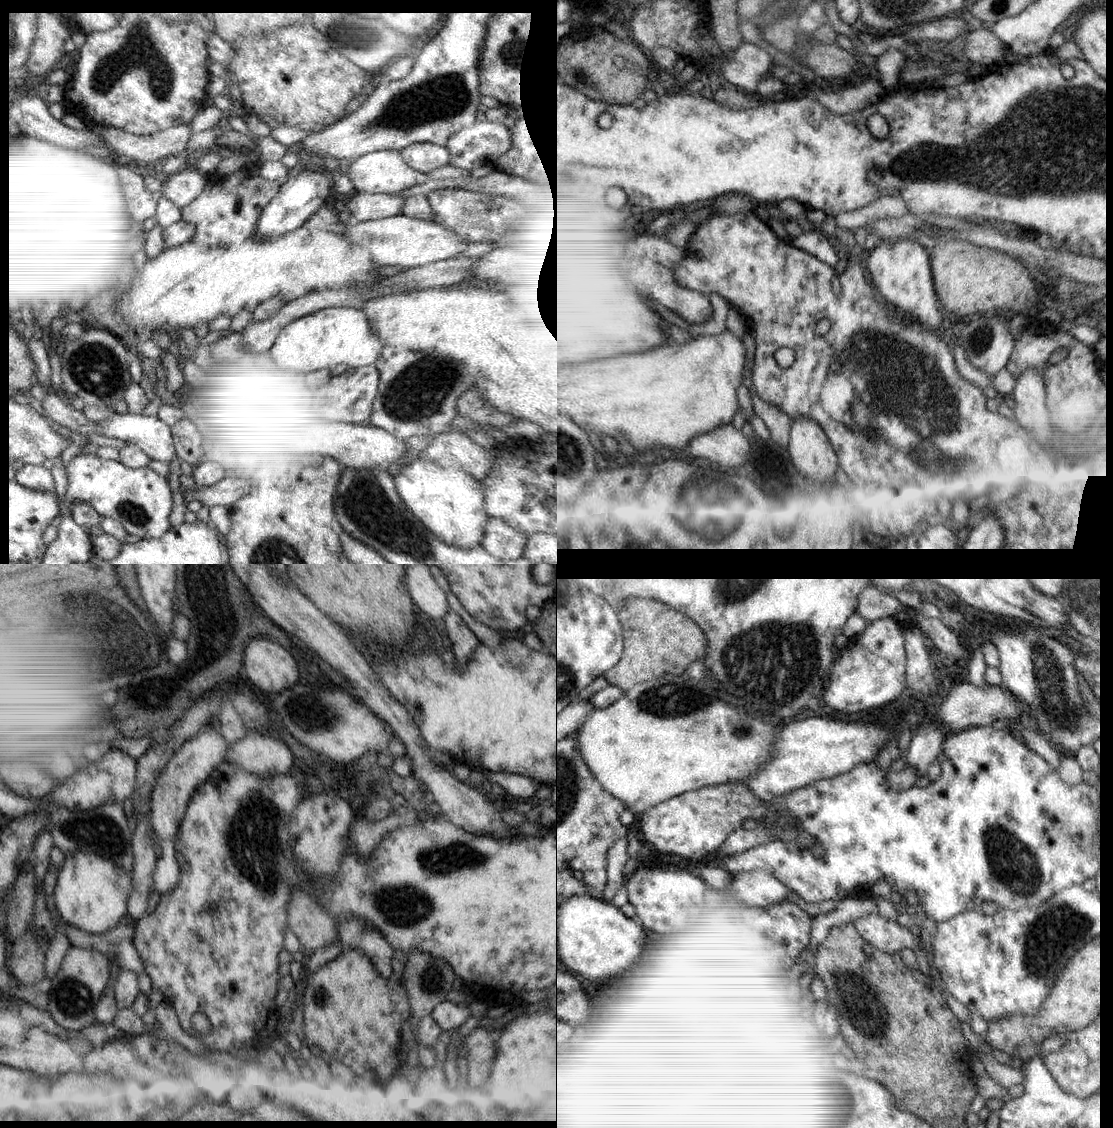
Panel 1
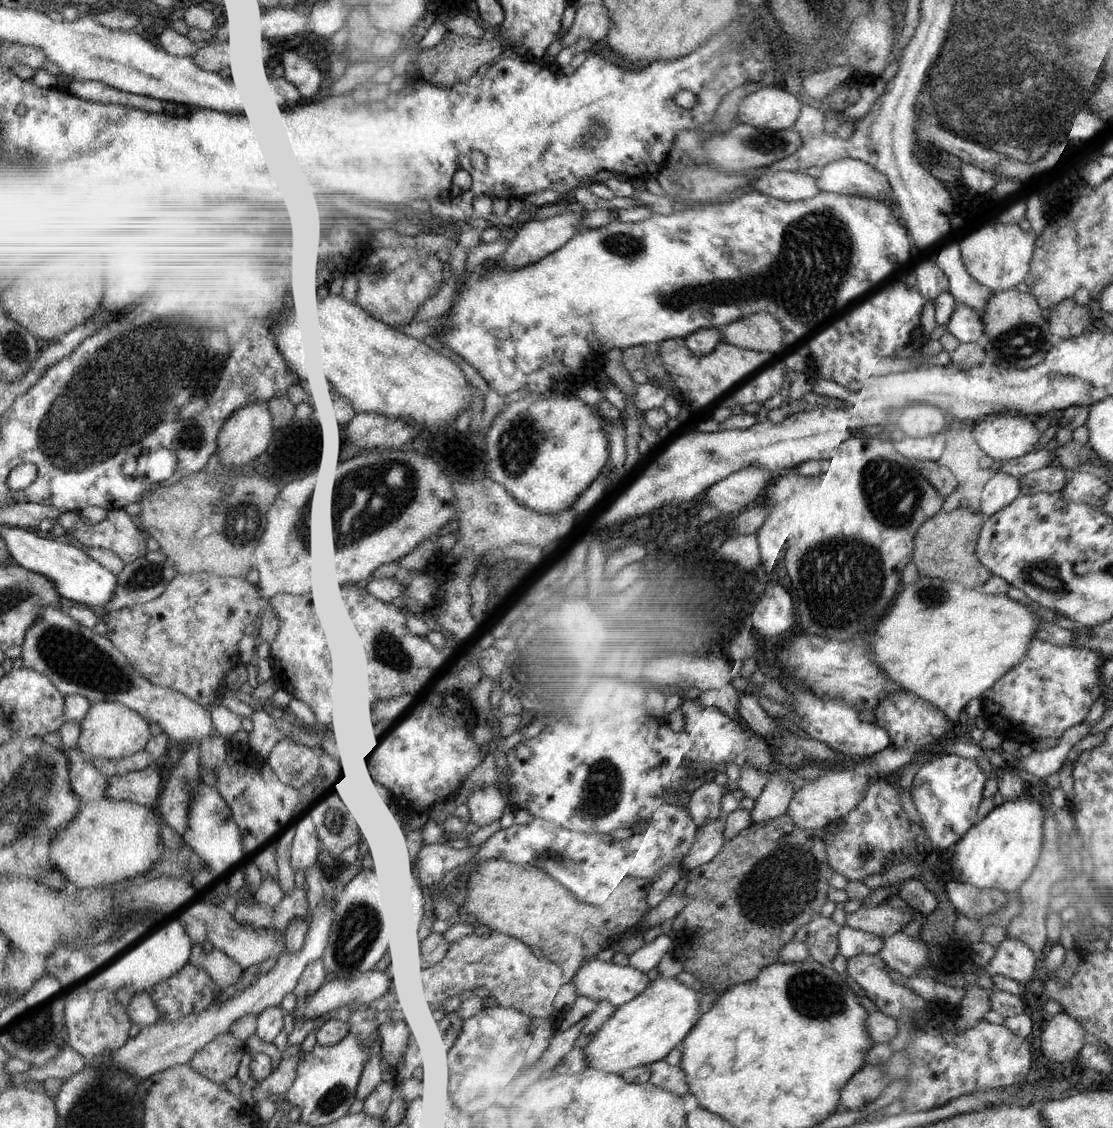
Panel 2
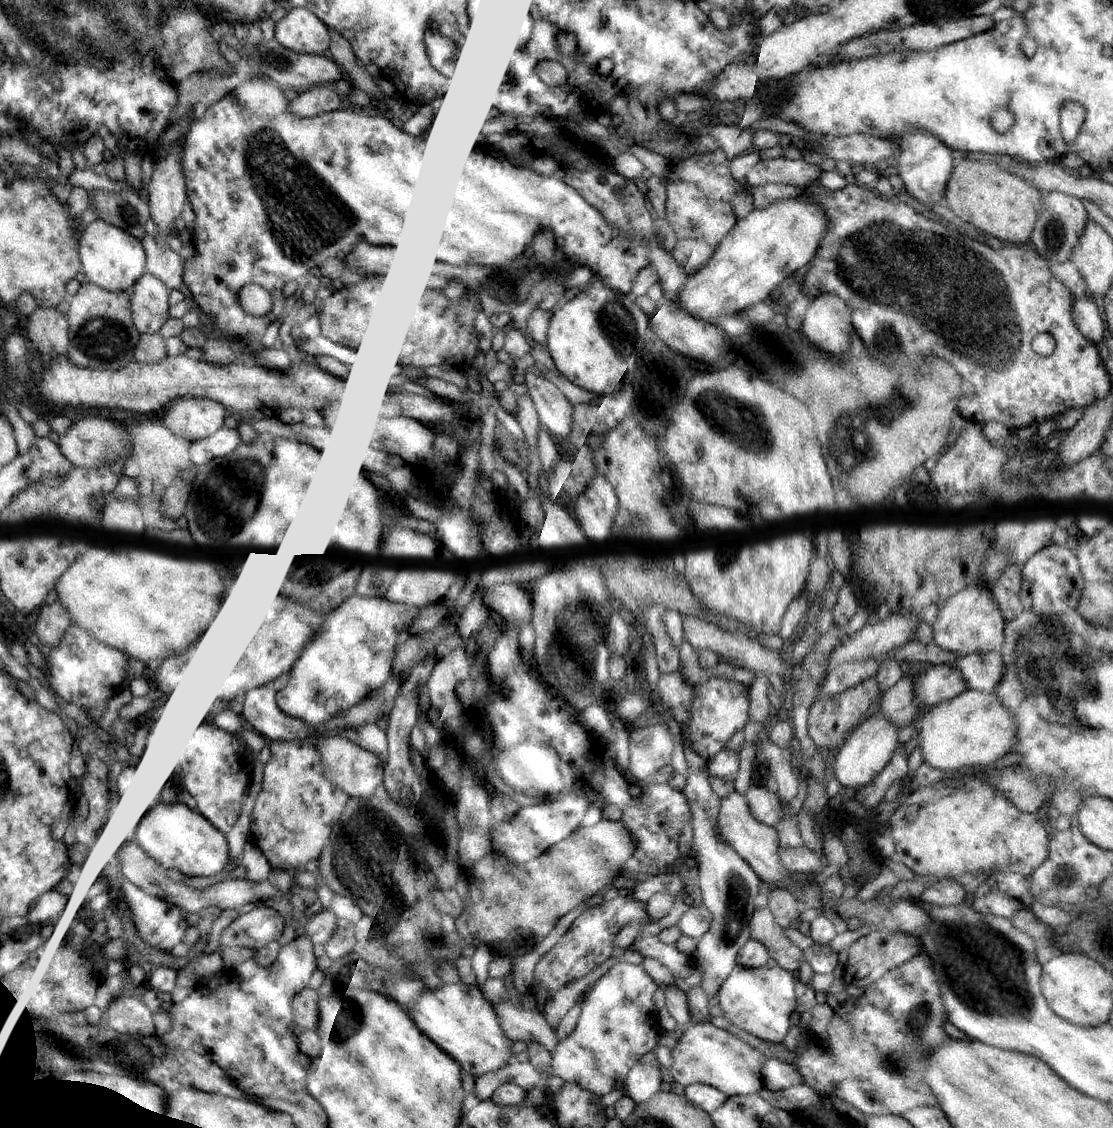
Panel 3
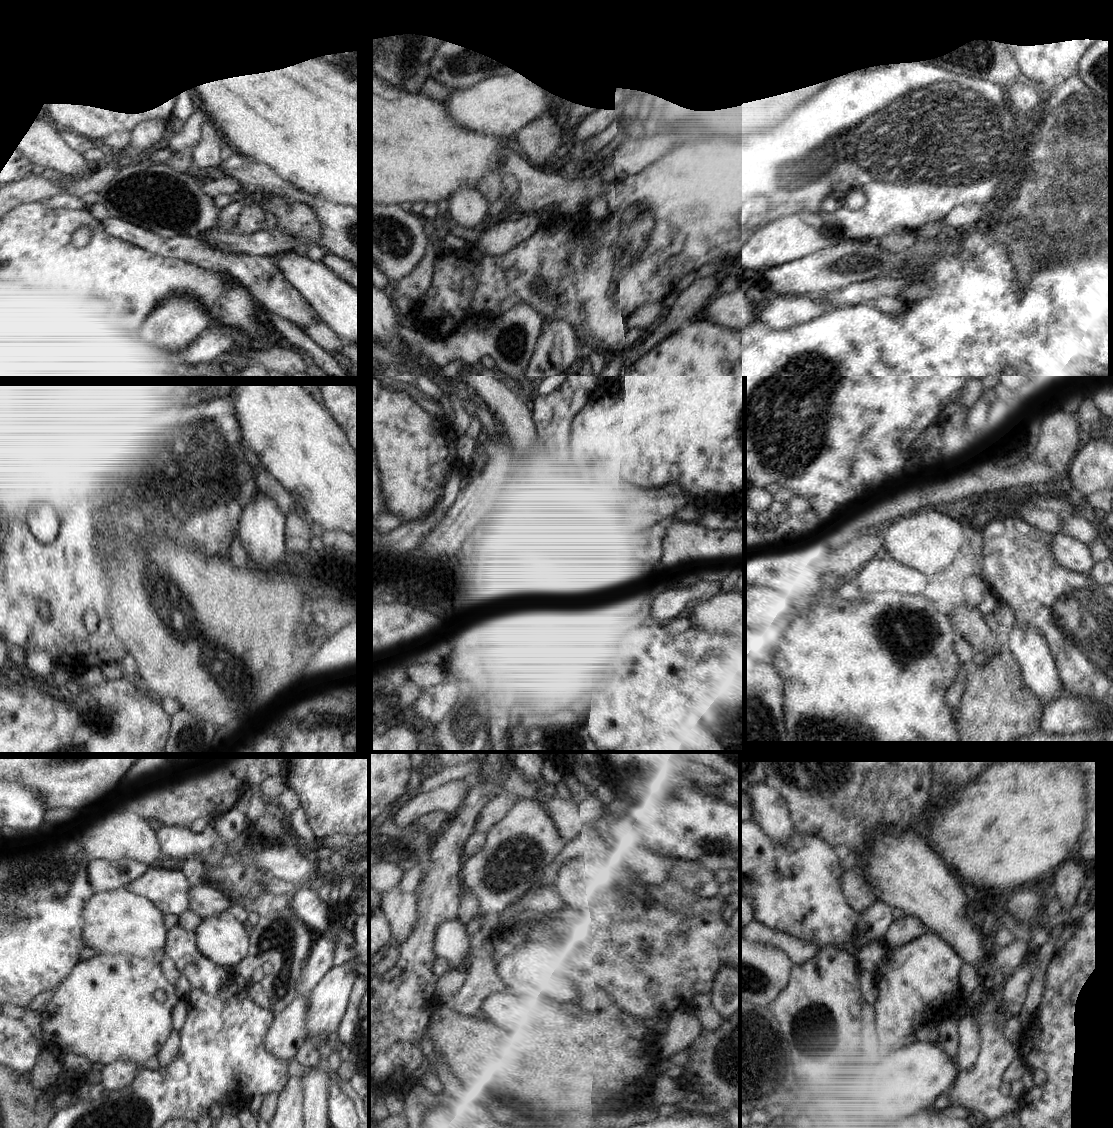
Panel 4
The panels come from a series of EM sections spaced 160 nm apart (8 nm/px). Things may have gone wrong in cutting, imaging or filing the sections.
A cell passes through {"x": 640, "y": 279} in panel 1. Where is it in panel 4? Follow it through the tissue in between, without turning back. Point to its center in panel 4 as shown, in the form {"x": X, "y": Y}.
{"x": 417, "y": 453}

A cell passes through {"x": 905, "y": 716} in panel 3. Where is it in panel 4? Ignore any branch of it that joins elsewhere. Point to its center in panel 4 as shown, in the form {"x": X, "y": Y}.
{"x": 205, "y": 900}

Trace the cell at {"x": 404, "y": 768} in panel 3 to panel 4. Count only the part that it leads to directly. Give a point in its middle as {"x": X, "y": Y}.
{"x": 730, "y": 990}

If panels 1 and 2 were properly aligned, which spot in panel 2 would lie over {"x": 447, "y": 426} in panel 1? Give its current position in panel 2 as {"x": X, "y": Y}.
{"x": 10, "y": 1064}

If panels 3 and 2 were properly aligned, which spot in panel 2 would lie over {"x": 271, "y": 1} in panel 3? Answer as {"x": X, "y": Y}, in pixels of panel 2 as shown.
{"x": 794, "y": 81}

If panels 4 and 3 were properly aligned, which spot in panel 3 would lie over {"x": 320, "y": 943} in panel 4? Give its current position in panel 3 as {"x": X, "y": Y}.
{"x": 748, "y": 763}

